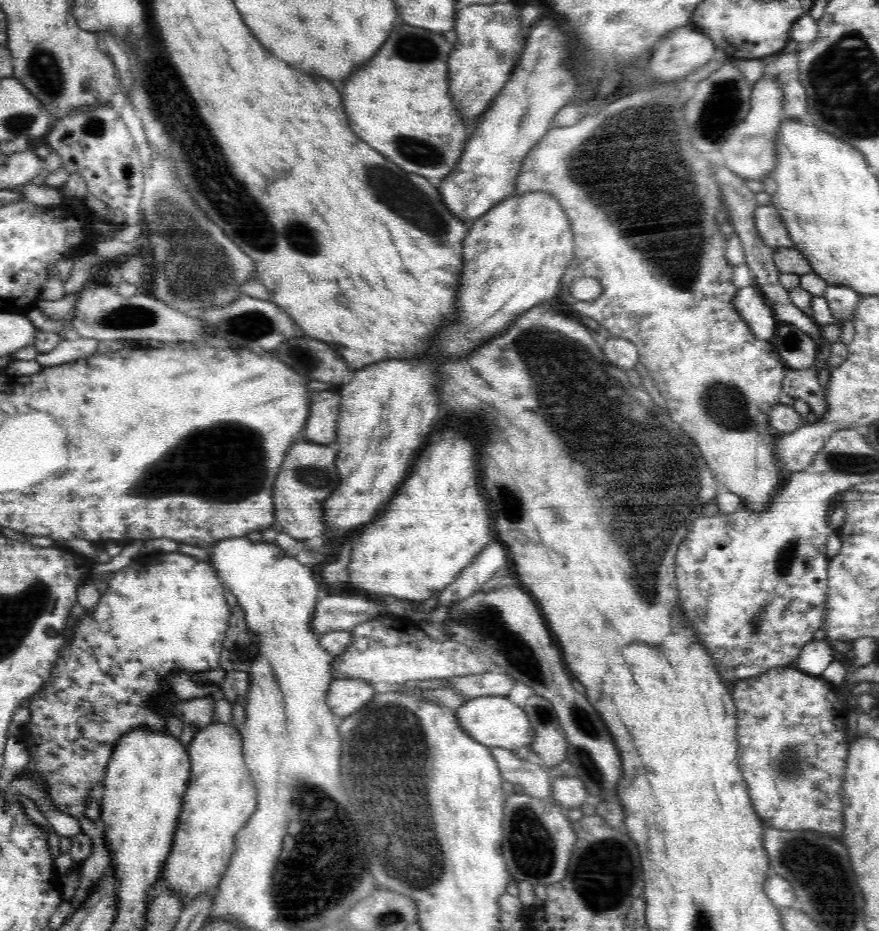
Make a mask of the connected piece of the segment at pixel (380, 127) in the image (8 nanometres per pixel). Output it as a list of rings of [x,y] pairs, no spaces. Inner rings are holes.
[[[398,26],[366,68],[346,78],[342,88],[352,130],[406,172],[436,182],[456,168],[470,137],[469,125],[461,122],[450,95],[446,62],[452,48],[452,38],[446,42],[436,32]]]

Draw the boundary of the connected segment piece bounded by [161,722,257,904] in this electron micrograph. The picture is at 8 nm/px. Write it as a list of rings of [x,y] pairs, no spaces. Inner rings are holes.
[[[210,723],[197,730],[189,749],[191,773],[183,797],[182,810],[174,834],[174,844],[162,868],[162,884],[179,894],[185,904],[190,904],[198,896],[204,896],[208,890],[218,888],[228,863],[236,850],[235,838],[256,810],[257,790],[243,759],[242,735],[230,723]]]

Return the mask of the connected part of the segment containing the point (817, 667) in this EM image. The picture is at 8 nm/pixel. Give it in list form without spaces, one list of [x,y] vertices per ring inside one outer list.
[[[828,639],[820,641],[811,640],[800,651],[794,662],[796,669],[805,672],[809,676],[822,676],[826,667],[834,660],[833,645]]]

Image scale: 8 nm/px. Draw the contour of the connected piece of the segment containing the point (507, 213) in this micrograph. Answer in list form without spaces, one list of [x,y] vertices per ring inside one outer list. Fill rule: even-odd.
[[[544,191],[508,195],[500,204],[490,208],[484,216],[469,225],[462,250],[464,270],[460,278],[462,288],[458,294],[460,320],[452,328],[444,328],[438,338],[444,356],[466,354],[474,344],[496,338],[500,332],[504,332],[522,310],[552,302],[552,298],[558,296],[562,275],[574,256],[574,235],[566,211],[554,195]]]

